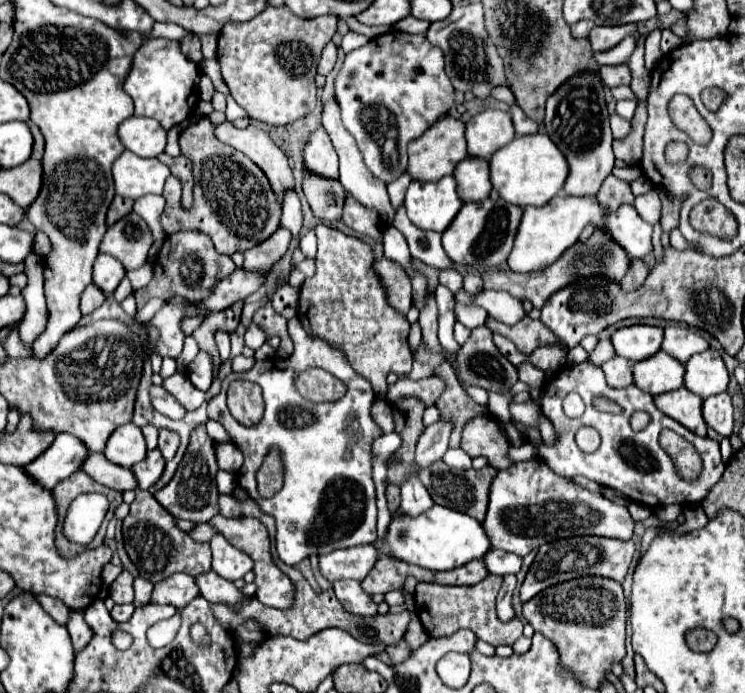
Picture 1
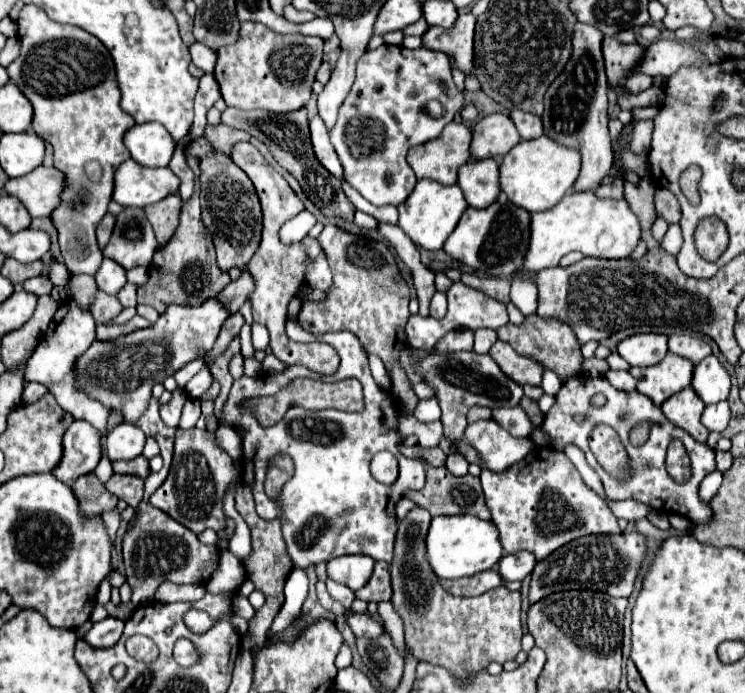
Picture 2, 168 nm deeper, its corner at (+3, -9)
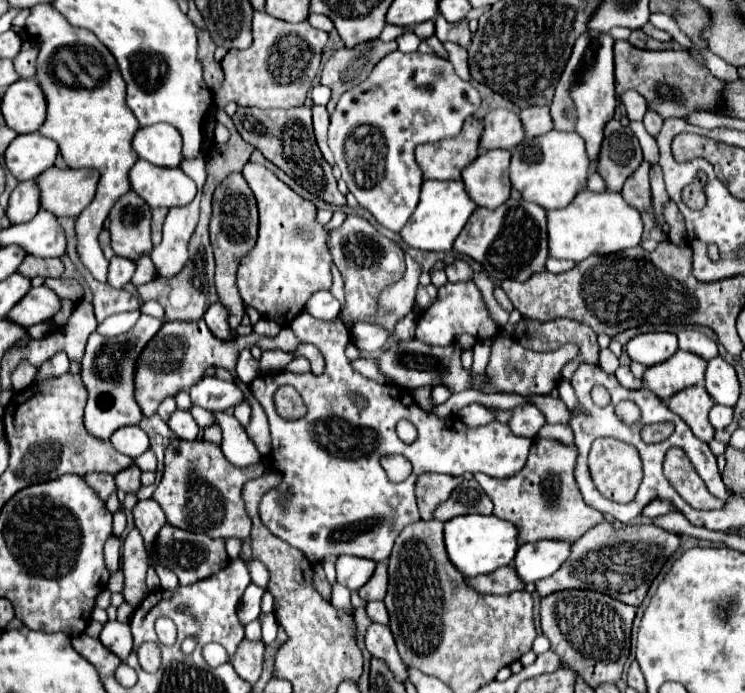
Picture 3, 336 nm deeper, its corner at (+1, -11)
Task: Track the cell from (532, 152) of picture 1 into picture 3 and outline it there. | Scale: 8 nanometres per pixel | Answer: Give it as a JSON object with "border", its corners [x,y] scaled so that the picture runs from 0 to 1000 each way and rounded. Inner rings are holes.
{"border":[[[741,188],[722,199],[703,199],[687,216],[685,263],[693,274],[701,277],[703,289],[711,289],[733,303],[744,303],[762,297],[770,289],[789,257],[789,245],[792,228],[787,222],[781,196],[776,196],[773,190]]]}

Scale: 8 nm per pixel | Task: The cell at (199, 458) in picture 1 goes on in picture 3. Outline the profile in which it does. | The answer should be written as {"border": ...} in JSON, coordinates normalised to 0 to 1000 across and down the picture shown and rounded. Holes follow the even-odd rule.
{"border":[[[236,635],[223,646],[220,687],[204,719],[223,739],[226,756],[242,765],[268,768],[282,776],[333,776],[338,750],[328,733],[325,704],[333,693],[349,690],[352,684],[354,672],[349,667],[333,675],[311,672],[295,644],[277,641],[274,635]]]}

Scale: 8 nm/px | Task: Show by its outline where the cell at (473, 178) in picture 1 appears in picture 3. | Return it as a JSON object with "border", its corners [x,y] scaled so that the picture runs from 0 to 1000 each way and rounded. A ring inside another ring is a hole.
{"border":[[[650,216],[620,248],[628,283],[658,303],[674,297],[685,286],[685,216]]]}

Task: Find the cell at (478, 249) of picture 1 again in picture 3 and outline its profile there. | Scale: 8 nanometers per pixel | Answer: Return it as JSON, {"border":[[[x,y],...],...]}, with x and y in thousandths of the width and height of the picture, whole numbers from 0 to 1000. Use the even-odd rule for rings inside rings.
{"border":[[[685,286],[666,303],[639,300],[631,317],[626,320],[626,329],[609,349],[609,361],[644,378],[650,392],[666,407],[674,407],[679,401],[703,407],[714,395],[733,390],[736,372],[733,303],[717,291],[690,286]]]}

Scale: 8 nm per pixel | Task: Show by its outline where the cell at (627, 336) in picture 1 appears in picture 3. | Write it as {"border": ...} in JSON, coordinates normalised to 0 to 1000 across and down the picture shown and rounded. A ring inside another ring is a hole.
{"border":[[[870,479],[851,485],[840,496],[840,508],[848,522],[859,522],[864,528],[878,528],[897,519],[910,505],[907,482],[899,479]]]}

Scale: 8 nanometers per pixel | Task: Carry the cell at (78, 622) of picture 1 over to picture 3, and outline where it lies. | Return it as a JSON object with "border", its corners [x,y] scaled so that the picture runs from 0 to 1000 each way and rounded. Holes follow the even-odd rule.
{"border":[[[142,898],[140,909],[134,915],[134,926],[142,929],[142,935],[148,935],[153,944],[158,944],[166,952],[172,947],[172,941],[177,938],[174,903],[161,900],[161,898]]]}

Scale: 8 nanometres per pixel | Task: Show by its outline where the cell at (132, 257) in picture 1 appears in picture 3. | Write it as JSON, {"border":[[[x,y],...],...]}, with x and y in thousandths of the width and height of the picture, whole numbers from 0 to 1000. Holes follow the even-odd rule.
{"border":[[[174,274],[166,280],[148,303],[148,341],[150,341],[150,361],[158,369],[166,369],[172,375],[185,375],[191,367],[204,364],[204,346],[201,346],[201,297],[180,277]]]}

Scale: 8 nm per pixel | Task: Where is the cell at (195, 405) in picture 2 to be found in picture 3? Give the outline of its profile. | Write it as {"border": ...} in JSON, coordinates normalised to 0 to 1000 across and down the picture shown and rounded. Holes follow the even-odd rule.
{"border":[[[258,589],[258,600],[266,606],[266,615],[268,618],[279,618],[279,612],[285,615],[285,612],[293,612],[293,606],[287,603],[287,597],[282,597],[282,595],[277,595],[274,589]]]}

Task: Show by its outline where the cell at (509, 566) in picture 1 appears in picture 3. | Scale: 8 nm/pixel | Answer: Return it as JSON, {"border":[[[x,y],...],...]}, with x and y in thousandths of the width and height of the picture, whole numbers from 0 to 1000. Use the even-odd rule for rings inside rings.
{"border":[[[722,779],[701,785],[690,805],[695,831],[709,843],[741,831],[765,802],[765,779]]]}

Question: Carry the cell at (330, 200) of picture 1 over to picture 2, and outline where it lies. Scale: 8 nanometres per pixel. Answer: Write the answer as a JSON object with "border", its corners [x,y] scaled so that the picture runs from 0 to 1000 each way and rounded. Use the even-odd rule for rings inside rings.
{"border":[[[303,156],[298,162],[298,179],[311,182],[311,185],[322,185],[322,188],[333,190],[336,196],[344,196],[346,202],[352,202],[362,214],[362,219],[368,222],[370,234],[403,263],[411,286],[438,315],[459,315],[464,320],[475,317],[478,300],[464,286],[464,280],[459,274],[459,263],[454,257],[448,257],[440,245],[435,245],[435,240],[430,240],[430,234],[424,234],[424,225],[421,225],[419,208],[416,208],[411,159],[400,159],[392,165],[354,165],[354,159],[328,162],[328,159],[317,159],[317,156]]]}

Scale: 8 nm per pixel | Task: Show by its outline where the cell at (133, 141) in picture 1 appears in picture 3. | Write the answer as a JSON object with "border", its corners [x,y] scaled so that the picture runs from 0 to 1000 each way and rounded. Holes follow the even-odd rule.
{"border":[[[228,179],[188,185],[177,208],[188,228],[209,240],[242,240],[244,234],[244,196]]]}

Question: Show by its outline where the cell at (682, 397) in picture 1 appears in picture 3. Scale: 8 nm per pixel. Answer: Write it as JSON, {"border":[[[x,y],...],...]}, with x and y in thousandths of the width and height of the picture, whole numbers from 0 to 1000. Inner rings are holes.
{"border":[[[926,557],[913,563],[899,574],[897,586],[929,618],[940,635],[953,638],[958,632],[958,618],[950,606],[950,595],[958,586],[958,577],[945,557]]]}

